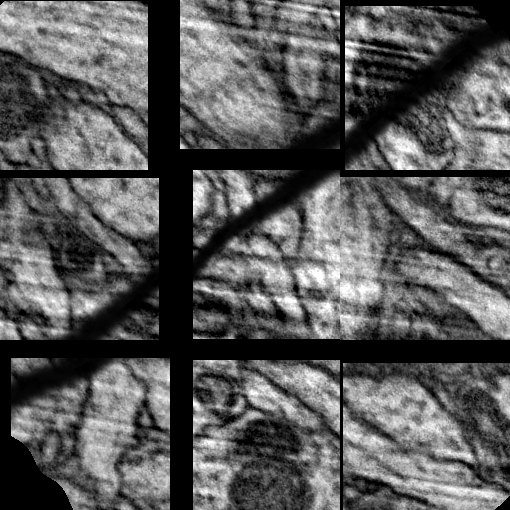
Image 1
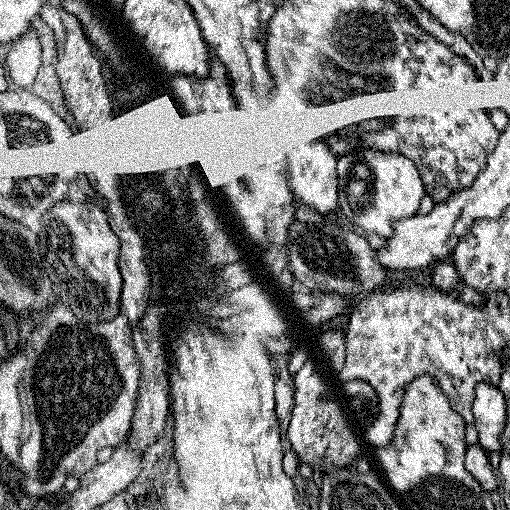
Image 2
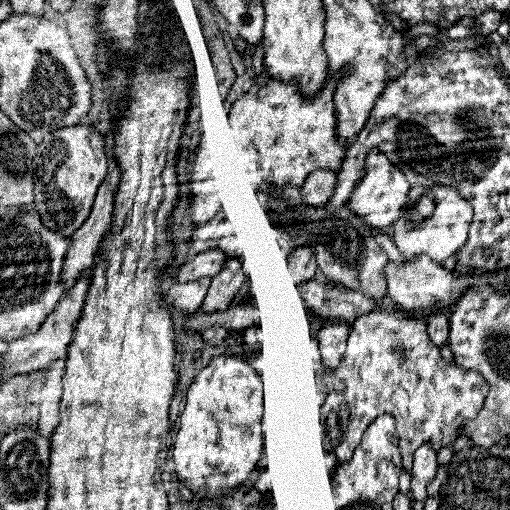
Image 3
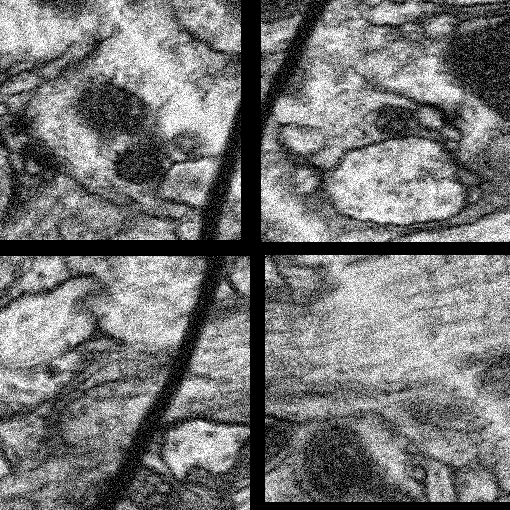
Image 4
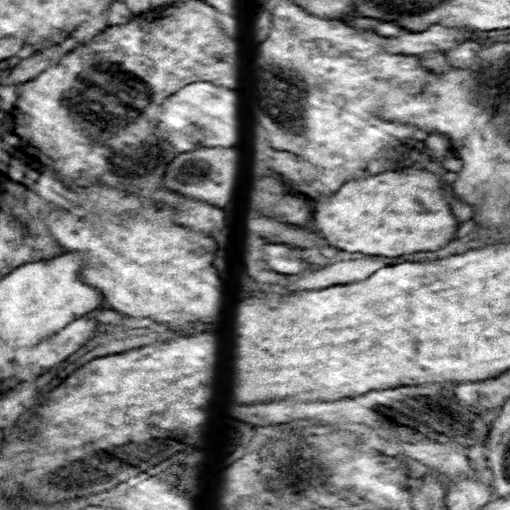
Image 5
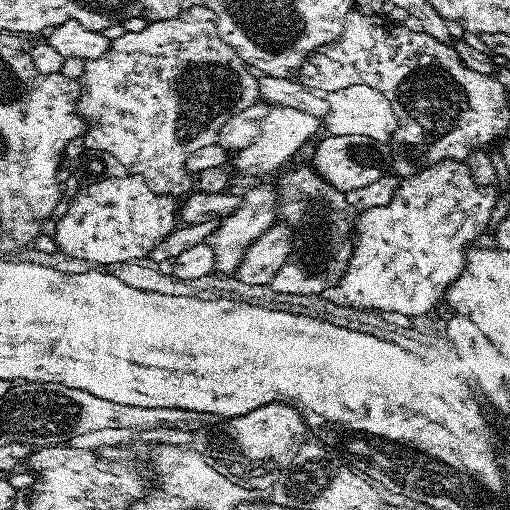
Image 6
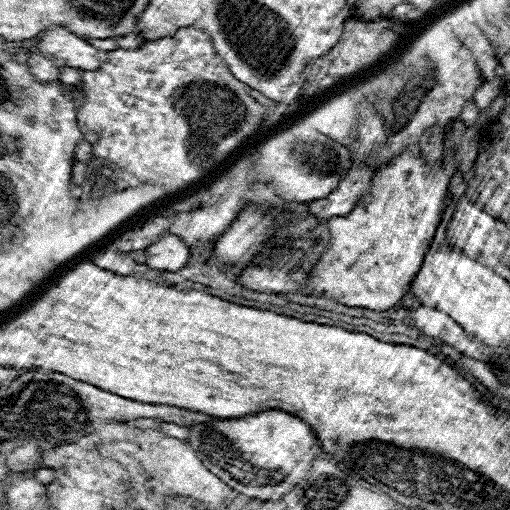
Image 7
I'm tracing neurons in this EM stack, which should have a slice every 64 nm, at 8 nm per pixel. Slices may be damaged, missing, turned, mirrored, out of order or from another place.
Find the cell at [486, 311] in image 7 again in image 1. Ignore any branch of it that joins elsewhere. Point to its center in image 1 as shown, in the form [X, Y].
[409, 414]

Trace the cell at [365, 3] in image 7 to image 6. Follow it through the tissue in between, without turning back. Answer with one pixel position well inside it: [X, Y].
[367, 2]

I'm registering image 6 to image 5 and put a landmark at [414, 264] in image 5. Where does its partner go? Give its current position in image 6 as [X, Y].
[87, 274]

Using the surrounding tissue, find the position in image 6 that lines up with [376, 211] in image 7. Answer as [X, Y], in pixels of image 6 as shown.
[418, 204]

